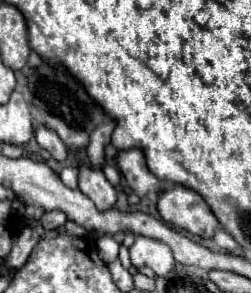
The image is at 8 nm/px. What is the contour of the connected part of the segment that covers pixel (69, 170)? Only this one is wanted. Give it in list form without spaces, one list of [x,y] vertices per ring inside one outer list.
[[[65,166],[65,168],[59,172],[61,182],[63,182],[65,186],[69,186],[69,188],[77,188],[77,172],[79,172],[79,168],[75,168],[75,166]]]

